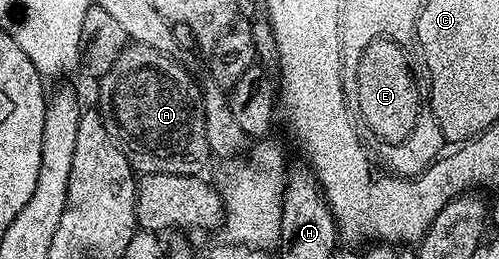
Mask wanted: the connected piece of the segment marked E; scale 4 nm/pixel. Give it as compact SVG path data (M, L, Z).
M379 37L369 45L359 61L356 71L355 105L368 129L391 147L400 146L414 134L419 123L419 84L406 70L405 60L388 38Z

